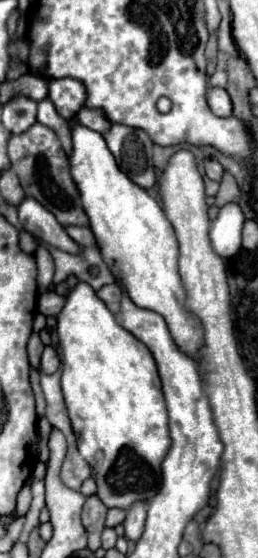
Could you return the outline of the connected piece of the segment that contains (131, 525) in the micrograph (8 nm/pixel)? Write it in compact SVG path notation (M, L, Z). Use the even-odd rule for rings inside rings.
M133 502L131 508L127 510L127 518L123 522L125 526L125 538L127 540L139 540L145 528L145 514L147 514L147 504L145 502Z

